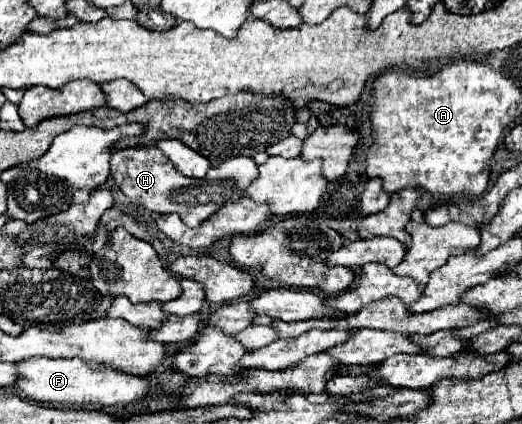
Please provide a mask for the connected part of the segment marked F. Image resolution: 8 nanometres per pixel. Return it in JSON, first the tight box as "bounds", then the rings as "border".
{"bounds":[17,358,151,406],"border":[[[31,358],[19,362],[19,380],[17,386],[21,392],[31,400],[41,402],[59,402],[59,404],[101,404],[101,406],[115,406],[115,404],[129,404],[147,396],[151,384],[143,376],[125,374],[121,370],[113,370],[109,366],[91,368],[89,362],[83,358]]]}

